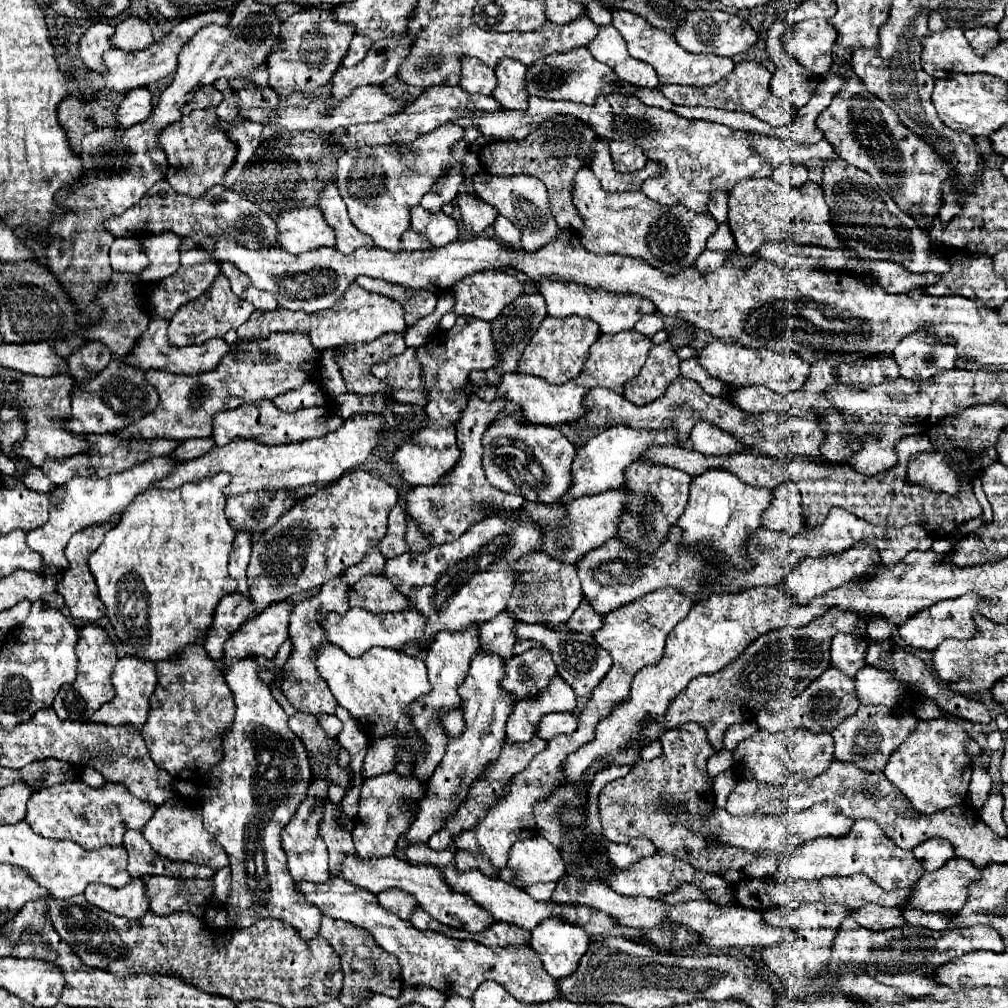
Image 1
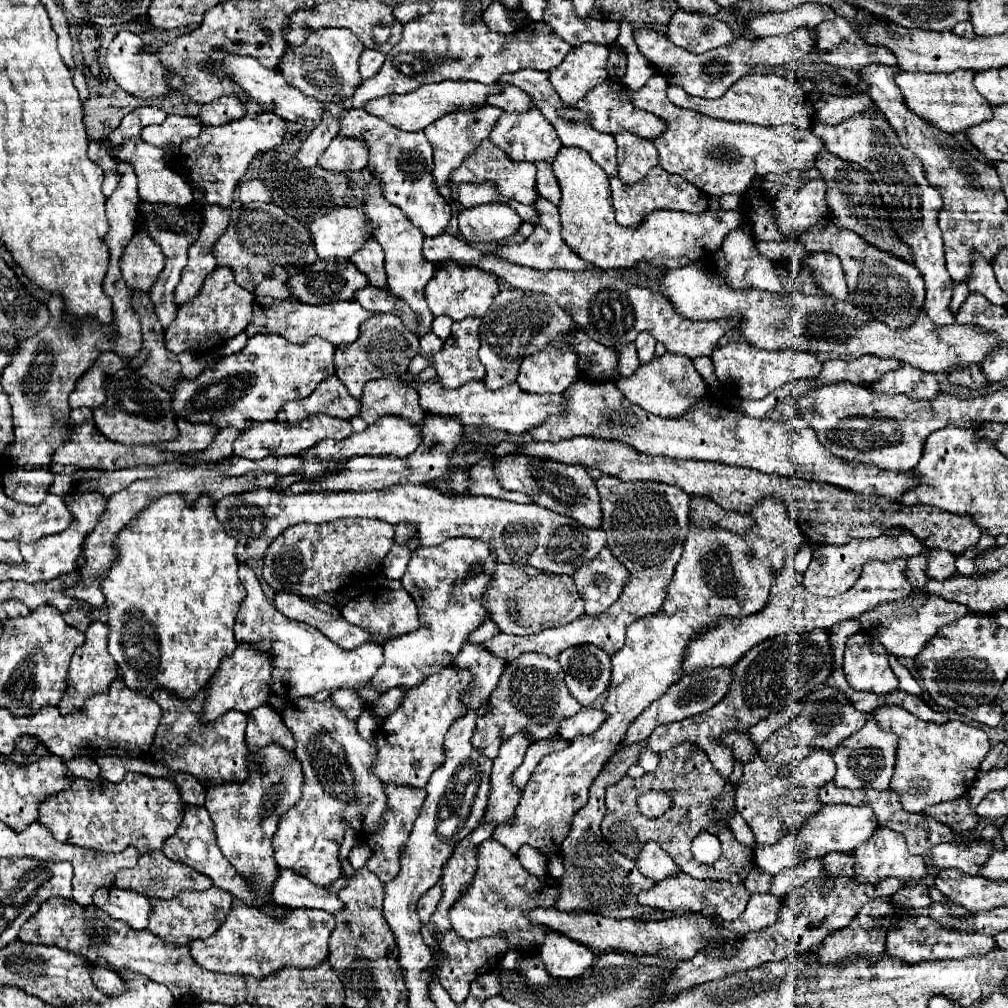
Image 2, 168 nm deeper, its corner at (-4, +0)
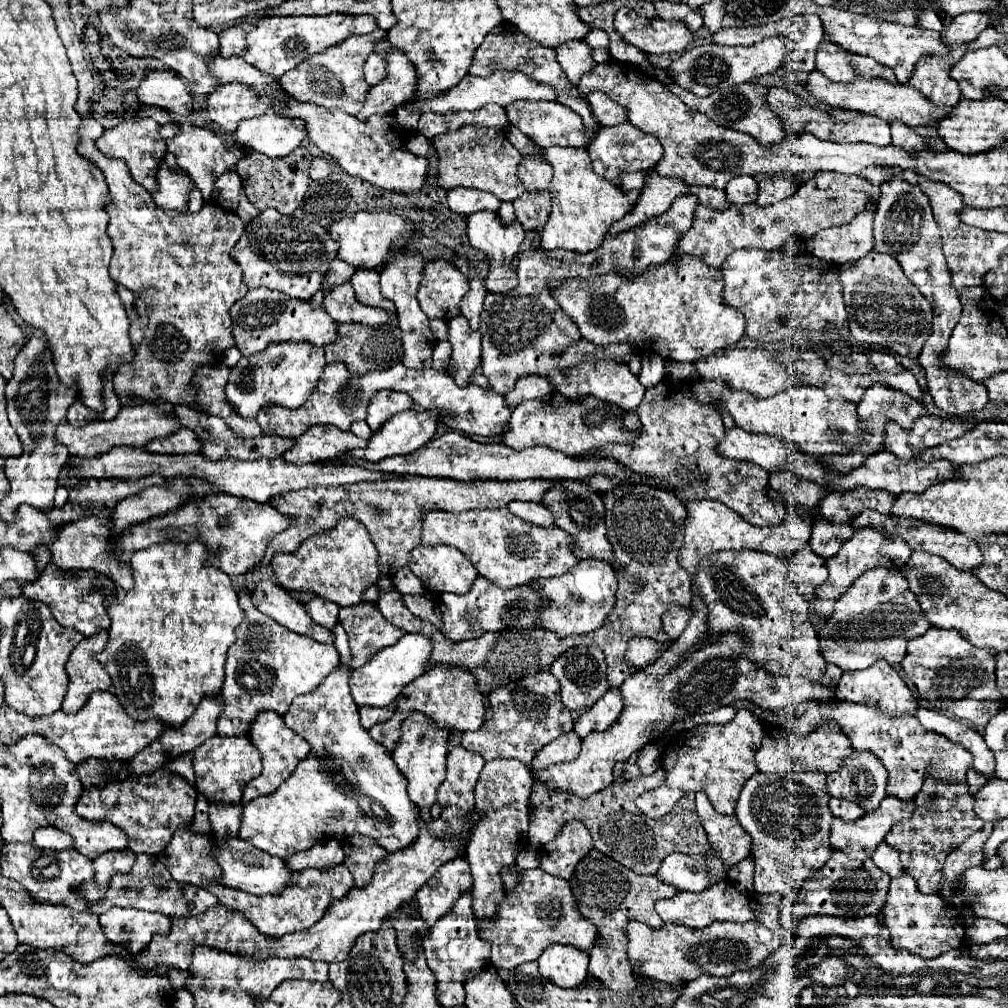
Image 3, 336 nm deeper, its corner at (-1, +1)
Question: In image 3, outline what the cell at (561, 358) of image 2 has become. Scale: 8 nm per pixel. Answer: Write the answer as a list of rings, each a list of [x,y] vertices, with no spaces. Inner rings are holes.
[[[529,375],[525,379],[521,379],[521,383],[517,383],[517,387],[505,395],[505,403],[509,407],[527,401],[527,399],[543,399],[545,395],[553,393],[553,389],[549,387],[549,379],[541,379],[537,375]]]

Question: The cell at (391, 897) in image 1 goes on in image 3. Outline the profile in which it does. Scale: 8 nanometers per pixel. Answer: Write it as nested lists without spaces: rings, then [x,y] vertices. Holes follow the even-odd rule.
[[[465,859],[449,861],[417,891],[419,915],[425,919],[425,923],[429,923],[429,927],[433,927],[435,921],[447,915],[455,901],[471,889],[473,877],[469,863],[465,863]]]

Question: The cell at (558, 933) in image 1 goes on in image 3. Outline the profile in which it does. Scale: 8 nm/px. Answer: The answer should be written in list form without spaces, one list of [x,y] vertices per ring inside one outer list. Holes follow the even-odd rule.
[[[553,945],[537,959],[541,975],[559,987],[579,987],[589,979],[589,955],[571,945]]]

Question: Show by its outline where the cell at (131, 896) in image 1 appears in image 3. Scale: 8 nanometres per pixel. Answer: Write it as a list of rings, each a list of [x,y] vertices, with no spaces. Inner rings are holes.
[[[113,907],[99,917],[101,929],[109,943],[123,945],[131,955],[141,953],[153,935],[169,935],[171,919],[157,913],[137,911],[133,907]]]

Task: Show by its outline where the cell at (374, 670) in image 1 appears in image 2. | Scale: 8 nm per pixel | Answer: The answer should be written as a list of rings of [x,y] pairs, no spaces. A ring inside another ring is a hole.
[[[240,562],[238,568],[240,568],[240,582],[246,588],[246,598],[242,600],[240,612],[236,616],[234,636],[238,642],[254,642],[254,644],[260,644],[260,648],[274,654],[272,694],[284,700],[294,700],[302,696],[314,696],[316,692],[322,692],[322,690],[336,692],[340,688],[348,688],[348,690],[354,690],[368,708],[372,708],[372,704],[380,700],[384,692],[376,690],[370,684],[384,660],[380,644],[372,642],[356,650],[344,652],[332,640],[328,640],[318,628],[312,628],[298,620],[290,620],[280,612],[276,612],[274,604],[266,600],[254,570],[246,562]]]

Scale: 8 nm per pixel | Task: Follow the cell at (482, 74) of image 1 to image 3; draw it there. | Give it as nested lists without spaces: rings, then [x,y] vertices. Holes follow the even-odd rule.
[[[545,101],[511,103],[507,107],[507,117],[513,127],[517,127],[521,133],[525,133],[529,139],[533,139],[543,149],[547,149],[551,145],[589,147],[595,137],[595,133],[583,123],[583,119],[575,111],[571,111],[567,105],[561,105],[561,103],[545,103]]]

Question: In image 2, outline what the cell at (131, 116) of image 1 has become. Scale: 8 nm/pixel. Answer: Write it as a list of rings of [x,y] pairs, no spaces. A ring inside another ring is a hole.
[[[140,106],[136,110],[132,110],[128,116],[122,118],[120,126],[116,130],[112,130],[112,134],[108,136],[114,144],[120,144],[122,148],[118,152],[114,152],[120,160],[124,162],[130,162],[136,170],[136,176],[138,176],[138,194],[144,202],[162,202],[162,204],[190,204],[192,202],[192,192],[190,192],[190,186],[186,184],[186,180],[170,170],[164,160],[162,160],[162,150],[152,146],[152,144],[146,144],[140,140],[140,130],[148,124],[162,124],[166,118],[166,112],[158,106]]]

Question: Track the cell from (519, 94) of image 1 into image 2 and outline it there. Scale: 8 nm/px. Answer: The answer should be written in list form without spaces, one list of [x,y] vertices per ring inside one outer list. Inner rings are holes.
[[[528,108],[528,110],[522,110],[522,112],[502,112],[502,116],[496,120],[496,124],[490,132],[490,140],[500,150],[504,150],[514,162],[522,162],[522,160],[554,162],[558,150],[562,148],[554,126],[536,108]]]

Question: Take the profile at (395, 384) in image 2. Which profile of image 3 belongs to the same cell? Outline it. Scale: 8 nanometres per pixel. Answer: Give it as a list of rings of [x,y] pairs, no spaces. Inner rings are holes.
[[[379,391],[373,397],[373,403],[369,403],[367,425],[371,433],[377,433],[395,413],[407,411],[411,407],[413,407],[413,401],[409,399],[409,395],[399,391]]]

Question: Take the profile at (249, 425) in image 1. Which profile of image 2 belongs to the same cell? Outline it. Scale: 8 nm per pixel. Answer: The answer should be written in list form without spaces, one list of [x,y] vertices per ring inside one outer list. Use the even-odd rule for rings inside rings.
[[[312,414],[304,418],[302,422],[278,422],[278,420],[266,420],[266,422],[248,422],[244,430],[234,440],[234,454],[250,460],[260,460],[266,456],[292,456],[296,452],[304,452],[312,446],[316,446],[320,440],[334,438],[334,440],[344,440],[352,434],[352,424],[350,420],[326,416],[326,414]]]

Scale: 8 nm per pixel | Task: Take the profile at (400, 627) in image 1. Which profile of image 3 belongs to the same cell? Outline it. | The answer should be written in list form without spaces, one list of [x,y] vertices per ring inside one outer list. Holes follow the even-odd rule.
[[[259,581],[253,591],[253,605],[279,625],[307,635],[321,643],[333,643],[335,635],[327,631],[321,625],[313,625],[309,621],[309,615],[305,615],[305,609],[297,599],[293,599],[283,587],[275,585],[273,581]]]

